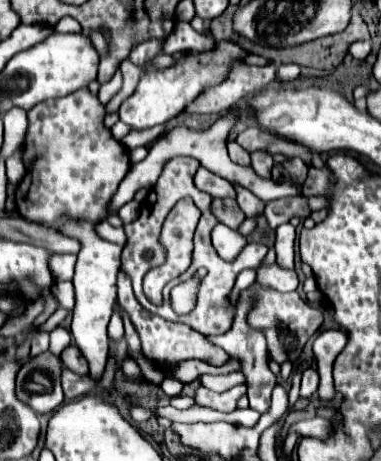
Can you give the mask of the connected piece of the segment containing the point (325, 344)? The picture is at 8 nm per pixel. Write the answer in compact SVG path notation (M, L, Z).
M322 331L314 341L314 357L316 357L318 371L320 371L318 395L324 405L332 403L332 399L336 395L334 385L332 385L332 363L344 349L346 341L348 341L348 337L344 331Z

